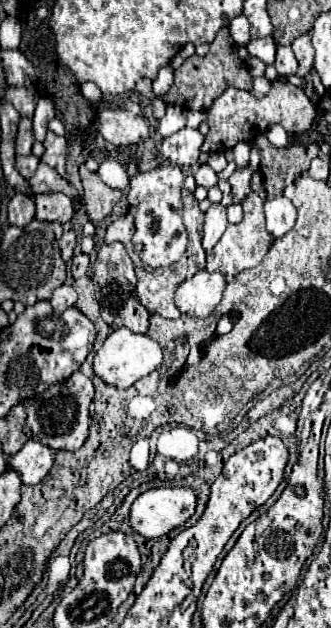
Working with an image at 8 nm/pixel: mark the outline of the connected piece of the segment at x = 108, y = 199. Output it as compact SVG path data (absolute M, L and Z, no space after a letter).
M81 165L81 181L83 181L83 191L85 191L85 209L91 221L101 221L105 219L113 205L119 201L119 197L123 195L119 189L111 189L107 187L97 173L85 169L85 165Z

